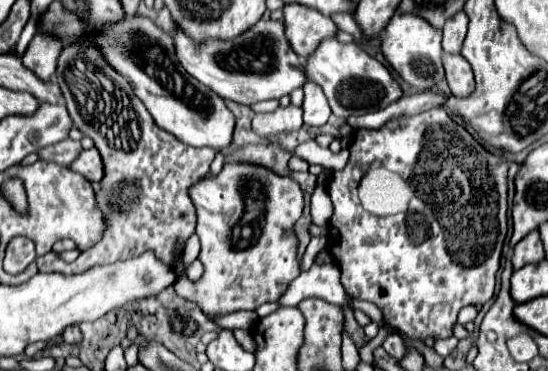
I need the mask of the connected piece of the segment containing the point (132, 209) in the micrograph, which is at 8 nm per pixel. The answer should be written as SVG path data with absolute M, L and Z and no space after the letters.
M65 47L59 57L57 65L57 83L67 103L67 111L75 123L75 127L93 139L105 167L105 175L101 179L101 189L95 193L95 201L99 211L105 217L107 229L103 231L101 239L91 247L81 251L81 255L73 263L61 261L53 251L37 259L37 267L41 273L63 273L63 275L77 275L95 265L117 263L125 259L133 259L145 251L153 251L157 259L165 265L173 267L179 249L185 249L187 239L195 231L195 211L193 203L189 203L189 187L209 173L209 165L215 157L215 151L209 147L189 147L179 139L173 139L167 131L161 131L145 105L133 95L133 87L127 79L121 79L117 71L113 71L93 47Z

